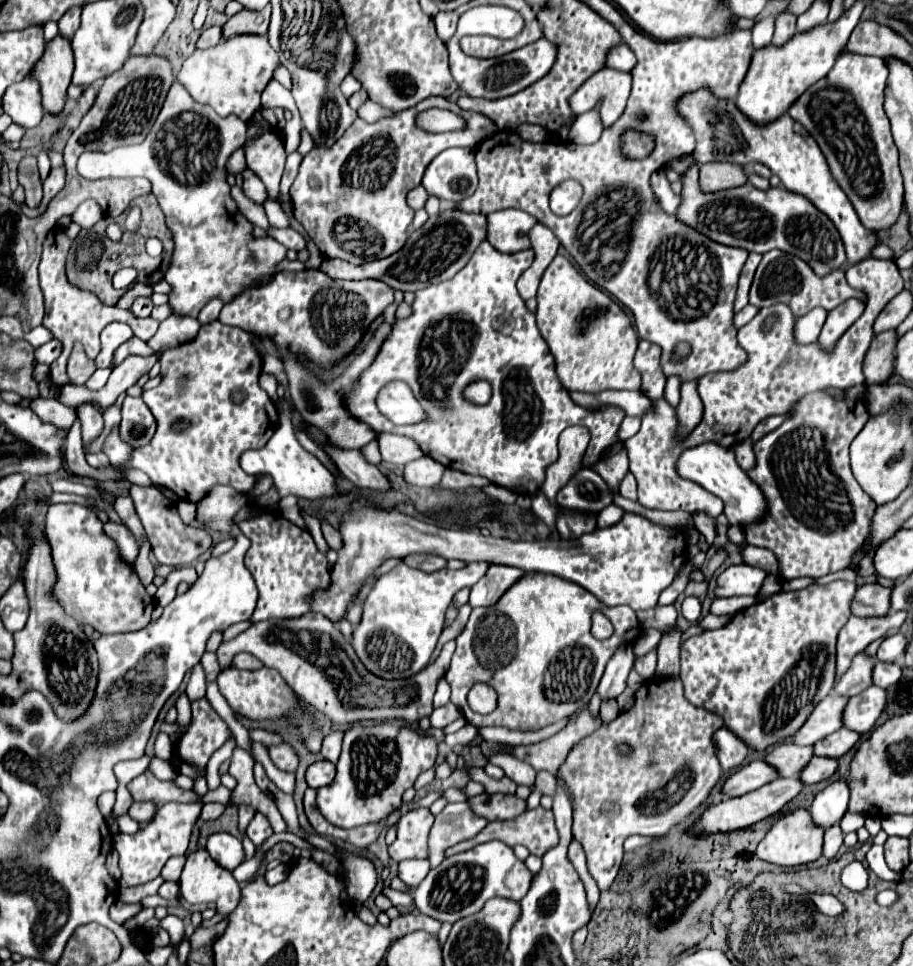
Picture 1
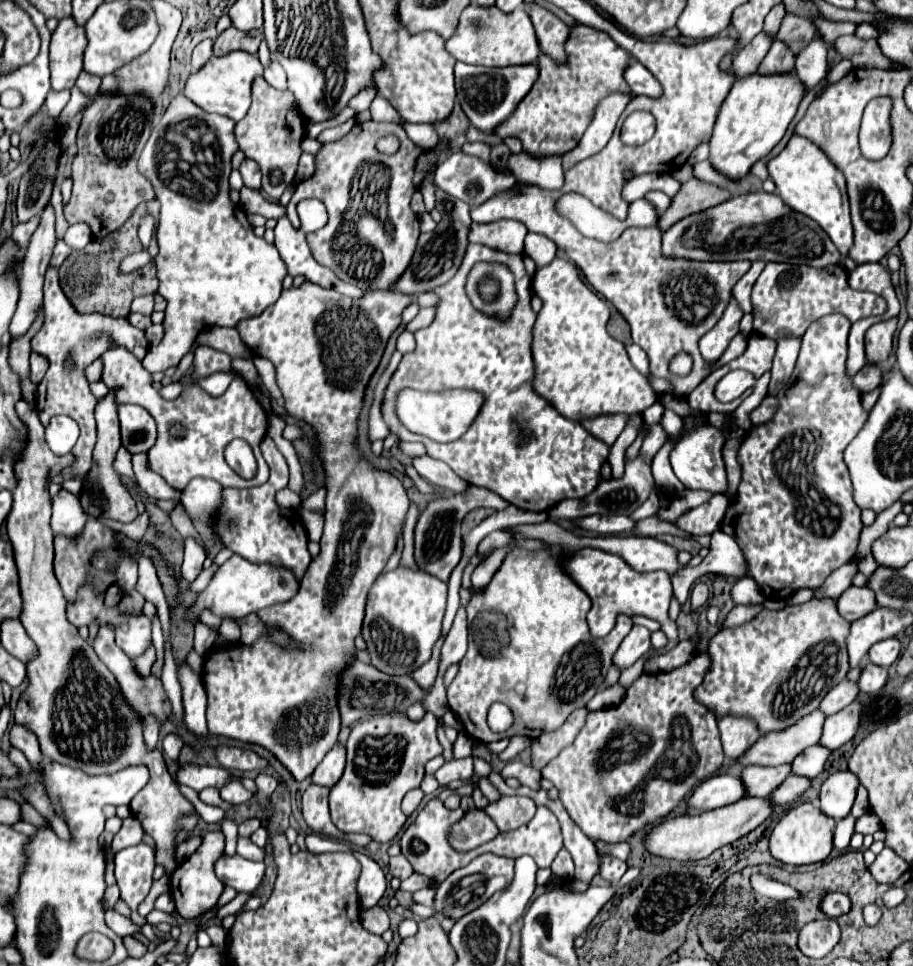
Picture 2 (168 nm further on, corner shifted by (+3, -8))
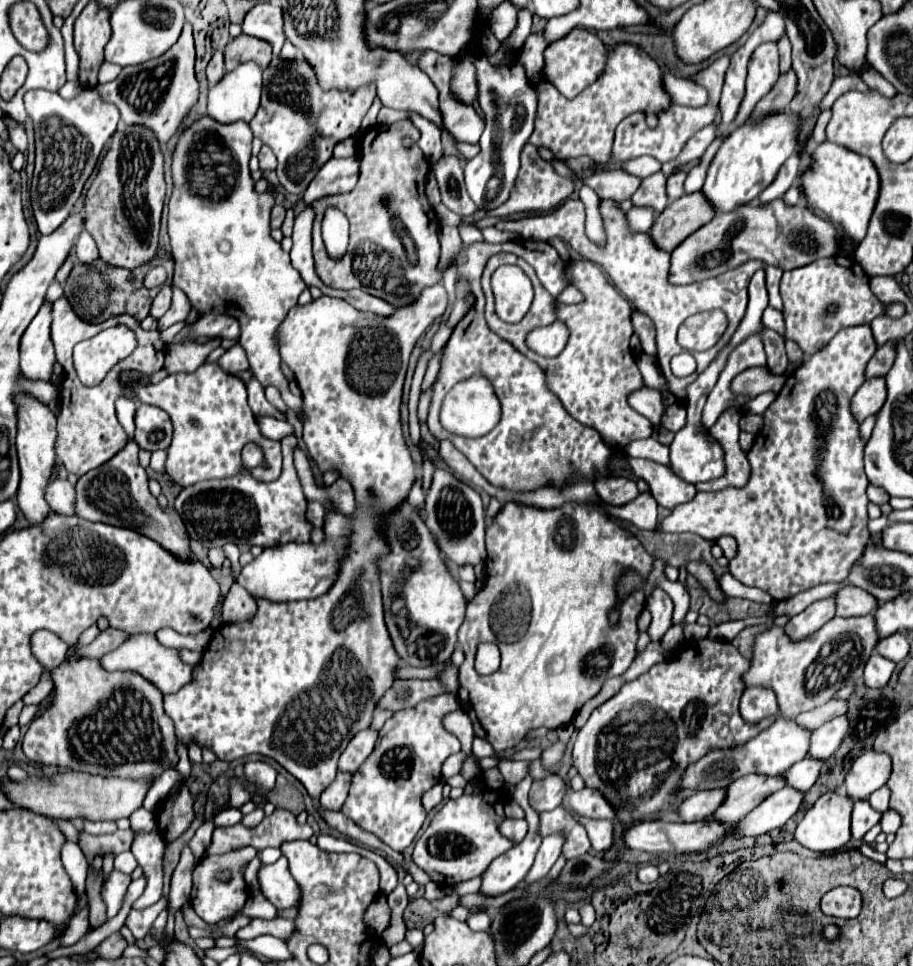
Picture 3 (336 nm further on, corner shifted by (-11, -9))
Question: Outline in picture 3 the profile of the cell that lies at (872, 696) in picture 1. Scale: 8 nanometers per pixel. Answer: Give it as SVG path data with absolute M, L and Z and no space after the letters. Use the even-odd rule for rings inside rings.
M838 716L838 718L822 724L820 728L814 730L814 734L810 738L810 756L818 758L818 760L830 758L840 748L842 740L846 738L848 732L850 732L848 716Z

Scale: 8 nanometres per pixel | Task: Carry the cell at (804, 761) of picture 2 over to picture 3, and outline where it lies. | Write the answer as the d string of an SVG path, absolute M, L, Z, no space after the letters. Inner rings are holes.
M806 756L802 762L796 762L790 770L786 770L786 774L784 774L786 784L790 784L790 786L794 786L794 788L798 788L798 790L802 790L802 792L810 790L812 784L814 784L814 782L818 780L818 776L820 776L822 764L824 764L824 762Z

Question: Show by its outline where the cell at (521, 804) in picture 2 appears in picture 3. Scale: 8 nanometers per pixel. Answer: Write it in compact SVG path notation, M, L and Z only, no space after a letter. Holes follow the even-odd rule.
M548 776L542 782L534 782L534 786L530 790L530 806L538 814L550 812L556 806L560 806L562 794L566 792L566 788L568 788L568 784L560 776Z

